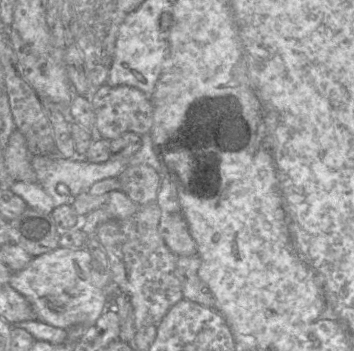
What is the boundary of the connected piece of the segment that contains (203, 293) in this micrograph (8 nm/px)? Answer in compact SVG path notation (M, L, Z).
M198 255L177 257L177 277L183 298L214 309L214 298L200 277Z

